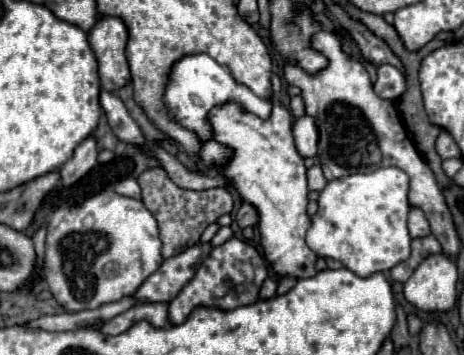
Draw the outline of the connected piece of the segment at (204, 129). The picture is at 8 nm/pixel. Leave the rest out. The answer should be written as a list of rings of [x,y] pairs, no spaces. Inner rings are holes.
[[[206,53],[182,57],[174,65],[174,69],[170,73],[166,93],[164,93],[164,101],[166,101],[172,117],[176,117],[184,127],[194,129],[204,139],[204,147],[202,147],[202,153],[200,153],[200,167],[206,167],[206,169],[214,169],[230,157],[230,151],[226,147],[222,147],[220,143],[212,141],[212,135],[210,135],[210,125],[208,125],[206,115],[214,105],[220,105],[220,103],[226,103],[226,101],[236,101],[236,103],[242,103],[246,111],[250,111],[250,113],[254,113],[262,119],[266,119],[272,111],[272,105],[268,101],[258,99],[248,87],[236,83],[232,79],[232,75],[228,73],[228,69],[222,67],[220,63],[216,63]]]

